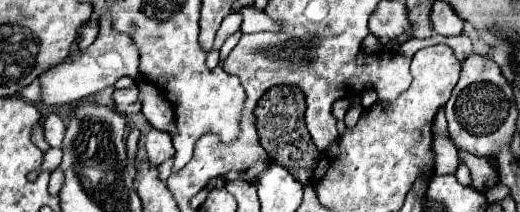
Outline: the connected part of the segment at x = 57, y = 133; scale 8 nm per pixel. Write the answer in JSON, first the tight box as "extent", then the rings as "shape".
{"extent":[44,114,66,148],"shape":[[[50,114],[50,116],[46,118],[44,136],[46,136],[46,140],[48,140],[50,146],[54,146],[54,148],[60,148],[60,146],[62,146],[64,130],[66,130],[66,126],[64,126],[64,122],[60,120],[58,114]]]}

